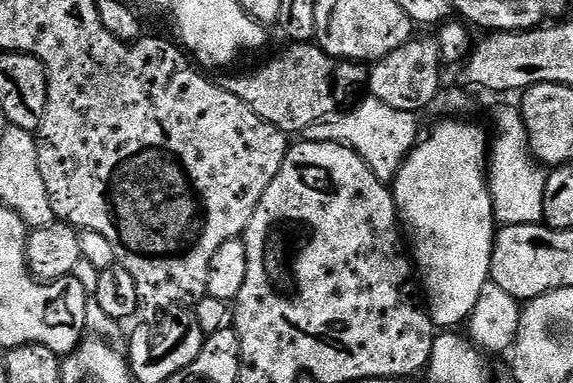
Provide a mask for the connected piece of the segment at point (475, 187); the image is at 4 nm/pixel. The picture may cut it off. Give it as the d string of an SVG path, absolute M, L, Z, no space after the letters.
M448 116L440 120L429 134L427 131L417 141L390 183L392 199L396 201L396 213L406 231L406 246L426 299L426 309L432 318L432 325L437 328L456 328L459 322L460 325L467 323L481 295L482 286L490 280L492 249L498 229L492 211L492 197L488 191L490 134L478 123L464 121L468 120L460 116Z

